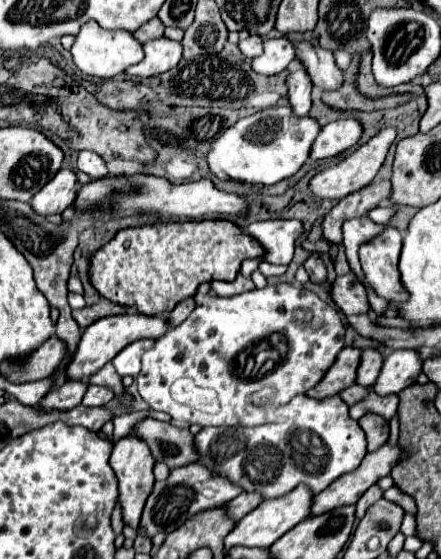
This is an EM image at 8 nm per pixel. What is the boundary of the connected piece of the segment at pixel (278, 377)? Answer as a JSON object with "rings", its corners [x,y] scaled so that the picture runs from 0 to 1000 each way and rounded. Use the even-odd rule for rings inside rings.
{"rings":[[[628,506],[528,531],[469,528],[460,546],[442,549],[442,556],[406,585],[383,589],[370,603],[351,610],[351,621],[324,635],[324,660],[311,674],[311,692],[315,707],[338,721],[342,732],[374,735],[406,753],[447,757],[456,764],[596,760],[601,753],[628,750],[624,742],[628,728],[651,725],[669,707],[696,703],[705,692],[714,692],[723,678],[732,678],[732,671],[746,664],[751,649],[760,649],[778,621],[782,621],[782,585],[769,567],[769,556],[746,542],[737,542],[719,524],[683,510]],[[406,678],[442,678],[447,689],[488,696],[497,703],[501,735],[474,742],[465,735],[392,717],[388,699]],[[601,689],[619,689],[624,707],[601,725],[569,725],[565,707],[596,696]]]}

